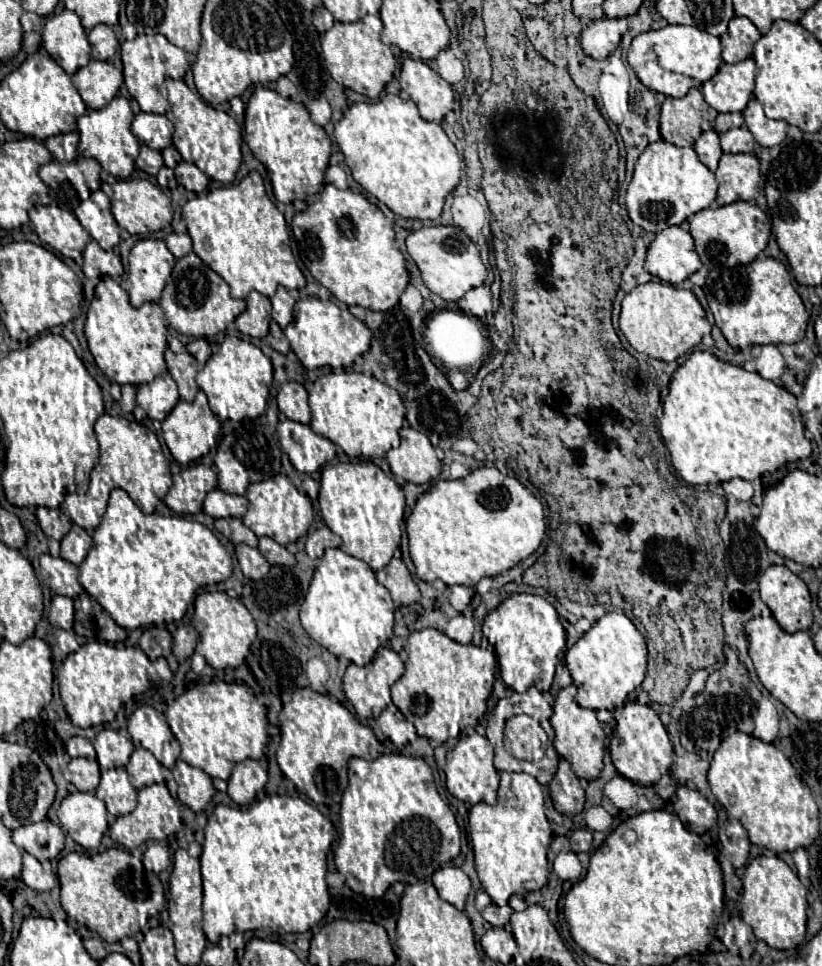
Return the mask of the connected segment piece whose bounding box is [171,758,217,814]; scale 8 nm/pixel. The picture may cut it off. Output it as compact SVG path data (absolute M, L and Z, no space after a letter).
M181 758L175 762L171 772L175 776L175 782L179 784L179 802L187 804L195 814L203 812L217 792L211 784L211 776L207 776L199 768L189 766Z

